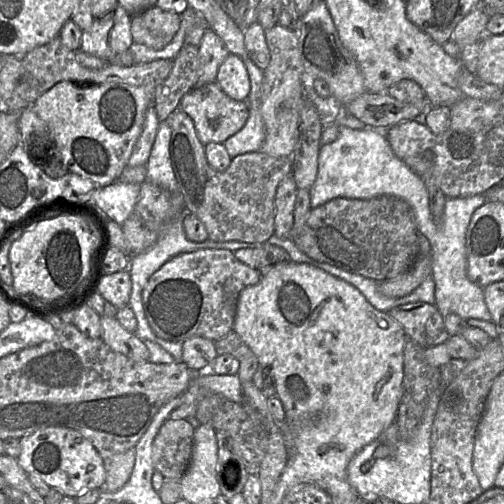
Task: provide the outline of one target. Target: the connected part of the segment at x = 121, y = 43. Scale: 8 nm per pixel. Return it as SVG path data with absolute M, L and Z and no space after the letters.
M118 5L108 15L95 18L91 27L82 31L80 49L108 63L131 47L130 21L131 15Z

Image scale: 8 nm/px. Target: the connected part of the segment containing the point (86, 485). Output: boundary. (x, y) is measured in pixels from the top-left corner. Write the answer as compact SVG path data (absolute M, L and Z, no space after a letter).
M47 427L20 439L21 452L16 458L28 475L37 475L49 487L59 490L64 496L76 498L83 491L103 489L106 480L106 462L101 458L89 439L80 432L64 427Z

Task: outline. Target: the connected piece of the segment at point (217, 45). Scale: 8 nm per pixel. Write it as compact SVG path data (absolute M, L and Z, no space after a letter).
M208 27L199 45L198 79L195 87L216 81L218 69L229 53L222 39Z

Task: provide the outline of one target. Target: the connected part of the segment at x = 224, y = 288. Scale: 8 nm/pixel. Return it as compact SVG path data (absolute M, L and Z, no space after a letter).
M200 249L176 255L147 281L142 293L145 316L156 335L166 341L183 343L193 337L220 340L233 331L240 292L257 284L261 277L262 273L258 269L240 262L234 253L227 249Z

